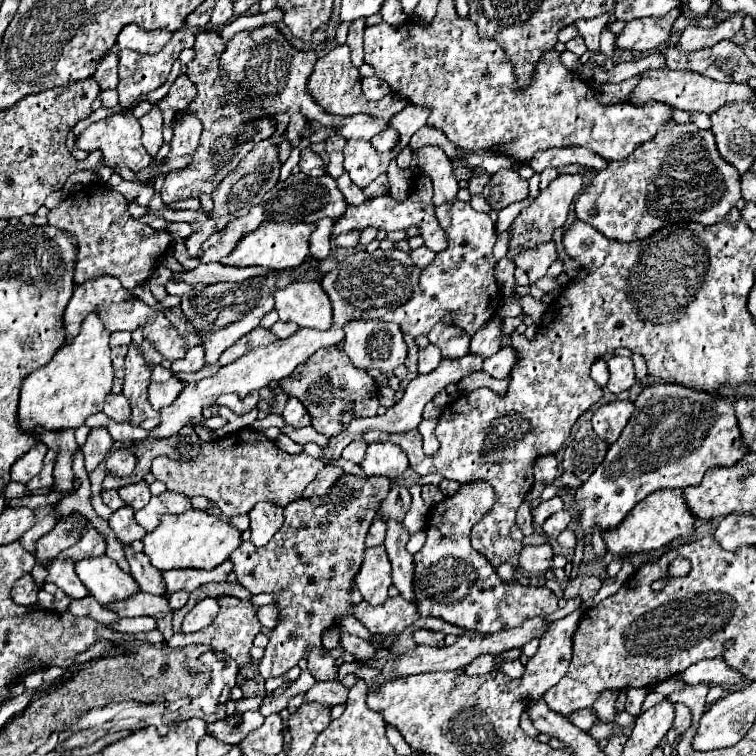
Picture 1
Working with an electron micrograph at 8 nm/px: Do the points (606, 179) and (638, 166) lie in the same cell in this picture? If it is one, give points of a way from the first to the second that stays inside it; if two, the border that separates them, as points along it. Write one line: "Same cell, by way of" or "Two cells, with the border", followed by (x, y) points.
Same cell, by way of (620, 174)

